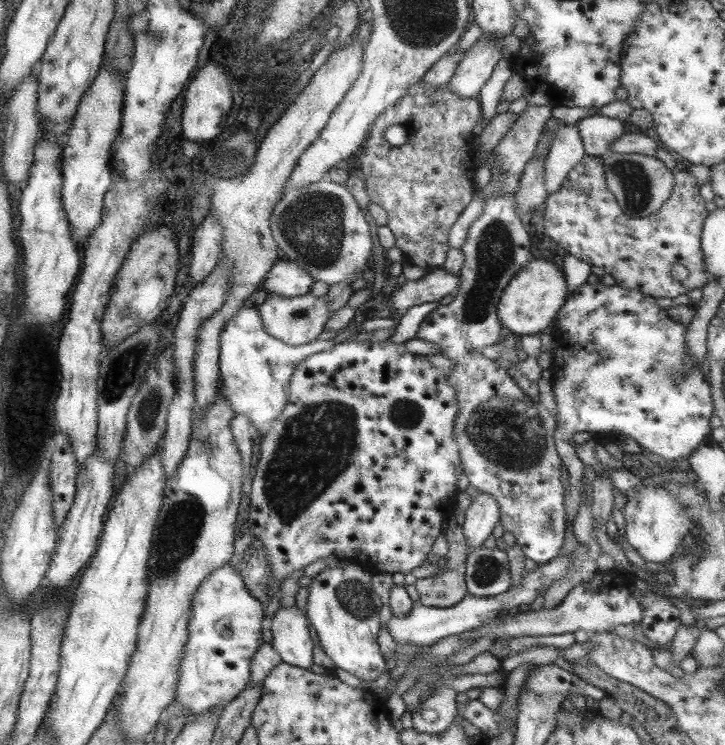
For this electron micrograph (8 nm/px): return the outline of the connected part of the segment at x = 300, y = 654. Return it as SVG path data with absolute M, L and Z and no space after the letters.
M281 606L270 619L271 642L281 662L307 669L311 659L311 636L307 633L307 620L296 606Z

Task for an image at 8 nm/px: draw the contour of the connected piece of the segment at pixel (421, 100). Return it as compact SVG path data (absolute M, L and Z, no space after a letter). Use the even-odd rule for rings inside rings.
M417 82L393 106L379 113L371 129L367 130L365 146L358 157L357 172L364 182L369 202L379 205L386 212L386 225L395 239L393 246L401 250L406 263L421 268L424 274L442 266L448 250L447 232L471 201L476 170L471 130L481 120L480 112L477 97L459 96L451 89L449 82L435 88L424 88L423 82ZM393 124L399 124L406 130L406 141L396 147L389 145L382 135L383 130Z

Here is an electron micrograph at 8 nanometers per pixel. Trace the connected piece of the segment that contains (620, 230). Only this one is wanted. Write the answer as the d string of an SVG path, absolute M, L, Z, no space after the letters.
M584 154L567 172L559 190L546 196L545 211L540 218L543 232L571 256L590 266L602 268L605 274L613 277L617 286L637 290L653 298L672 299L679 294L687 294L689 290L701 288L708 282L700 244L701 226L708 212L704 208L705 200L699 195L702 183L688 171L675 170L673 177L676 178L673 190L655 213L645 218L629 218L620 210L614 196L605 186L602 157Z

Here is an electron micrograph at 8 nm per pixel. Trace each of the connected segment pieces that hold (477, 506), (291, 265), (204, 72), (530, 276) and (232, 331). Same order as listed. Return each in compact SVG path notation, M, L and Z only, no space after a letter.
M477 493L471 497L469 506L464 510L463 529L465 554L482 547L482 543L492 534L493 526L499 520L499 508L491 496Z
M280 257L264 276L263 288L267 295L277 294L285 298L293 298L307 294L313 278L310 274L303 272L295 262Z
M212 62L206 65L197 72L197 75L189 81L188 86L185 88L180 114L183 138L199 145L207 142L207 140L215 141L225 132L223 123L229 114L231 102L233 102L229 81L224 71L215 67Z
M531 258L525 262L507 284L497 305L497 316L501 326L518 337L537 334L552 324L567 296L567 282L561 266L549 264L544 258Z
M239 306L239 310L235 310L235 314L223 322L223 330L219 332L219 383L221 394L233 416L246 416L251 425L250 431L261 438L287 404L285 386L295 366L310 354L329 350L334 345L331 339L315 339L299 346L281 342L263 330L257 308Z

